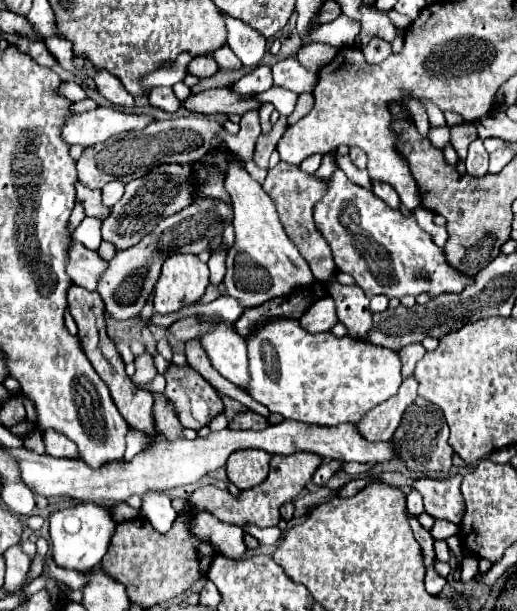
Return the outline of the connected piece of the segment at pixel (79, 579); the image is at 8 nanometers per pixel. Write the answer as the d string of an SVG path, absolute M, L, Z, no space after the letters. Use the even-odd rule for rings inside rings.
M48 555L45 557L44 565L46 565L46 559L49 570L54 578L59 582L65 583L71 589L80 590L88 582L86 575L74 570L68 570L57 566L53 558L49 557Z

